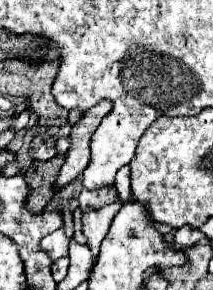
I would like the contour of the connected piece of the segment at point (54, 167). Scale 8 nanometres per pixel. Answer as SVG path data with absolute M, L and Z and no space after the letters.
M56 155L46 163L32 163L30 169L24 173L26 183L30 185L30 199L28 199L30 211L40 213L54 197L56 193L54 183L58 179L62 165L64 165L64 155Z

